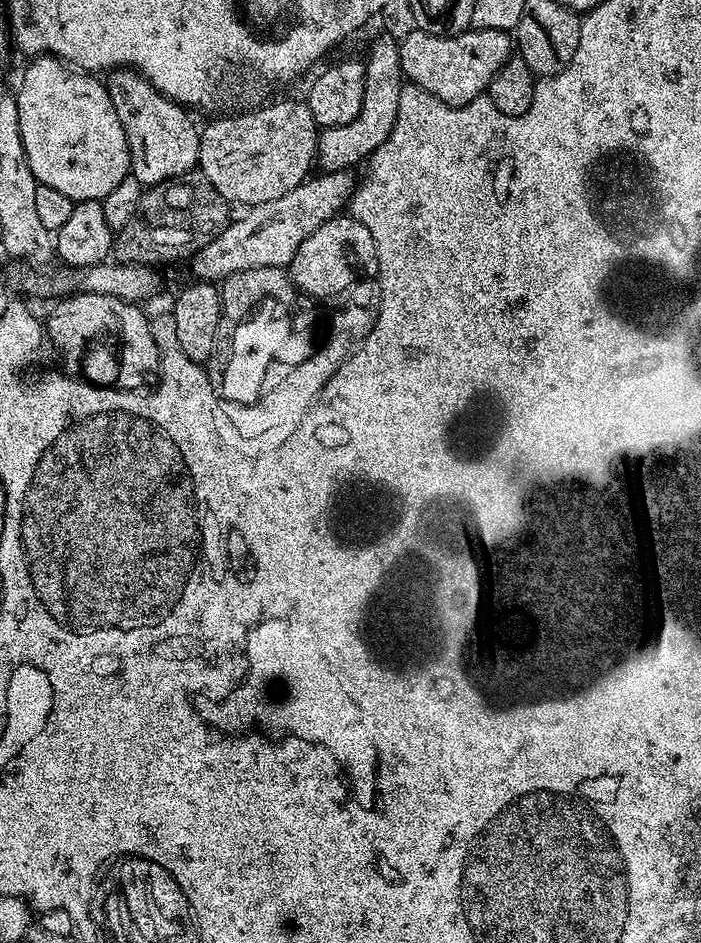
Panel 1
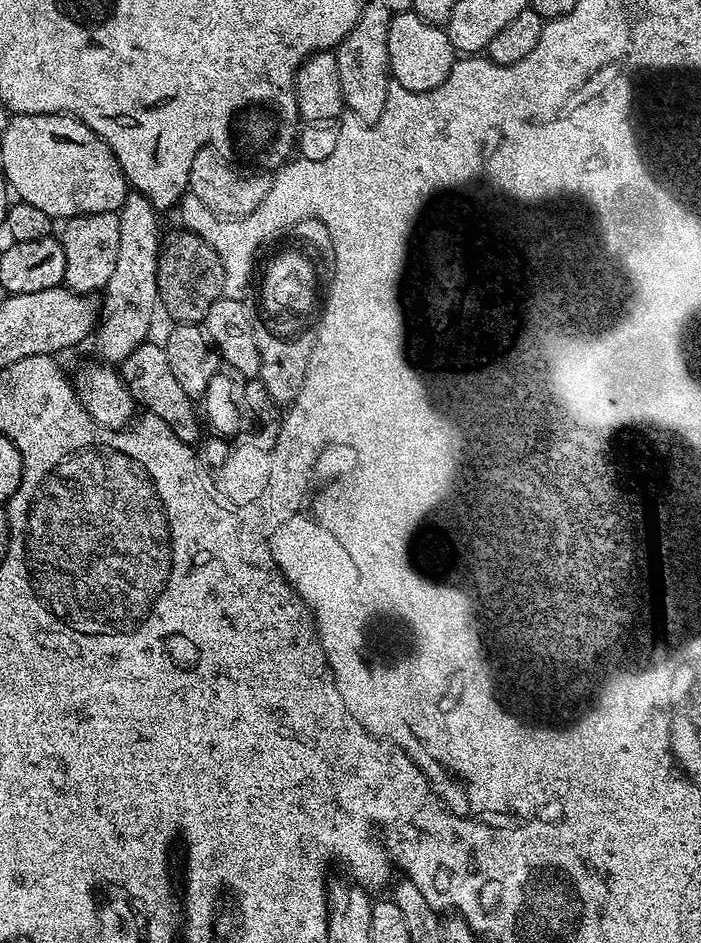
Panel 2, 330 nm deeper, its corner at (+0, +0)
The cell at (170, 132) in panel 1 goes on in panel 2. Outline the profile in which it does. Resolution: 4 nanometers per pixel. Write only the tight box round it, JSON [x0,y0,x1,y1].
[94,191,162,362]

